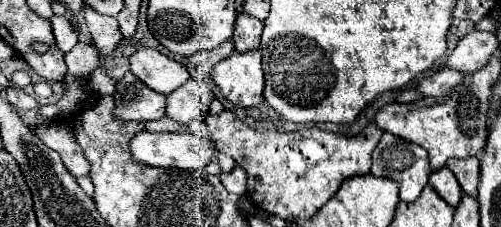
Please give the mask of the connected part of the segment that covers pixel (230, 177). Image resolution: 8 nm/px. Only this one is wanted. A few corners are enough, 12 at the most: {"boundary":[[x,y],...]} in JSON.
{"boundary":[[235,166],[221,174],[229,192],[243,196],[247,190],[245,170]]}

